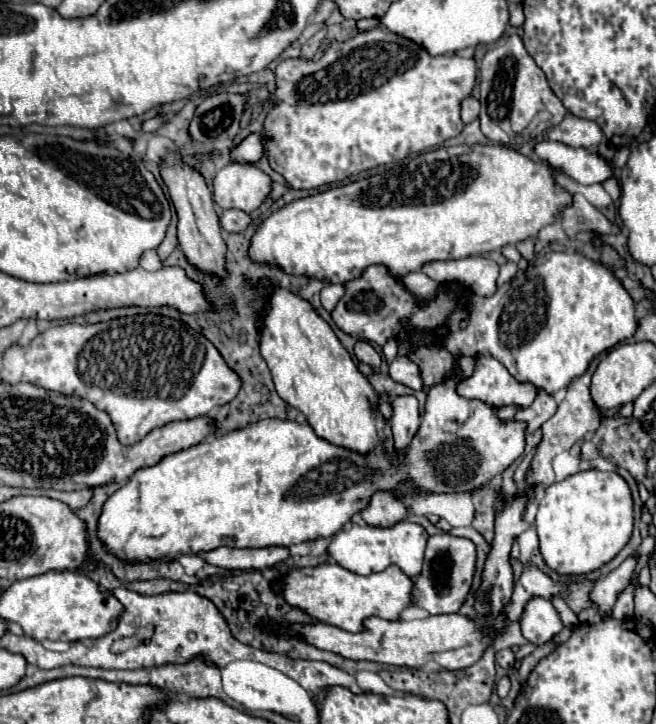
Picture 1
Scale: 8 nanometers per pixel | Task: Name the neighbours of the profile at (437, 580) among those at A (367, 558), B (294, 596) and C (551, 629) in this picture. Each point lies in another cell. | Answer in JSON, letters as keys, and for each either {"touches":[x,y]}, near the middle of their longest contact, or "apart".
{"A":{"touches":[423,559]},"B":{"touches":[412,590]},"C":"apart"}

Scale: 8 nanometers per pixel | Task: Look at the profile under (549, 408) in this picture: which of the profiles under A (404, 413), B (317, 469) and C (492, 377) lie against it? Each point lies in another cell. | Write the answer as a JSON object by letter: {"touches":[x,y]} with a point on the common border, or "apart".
{"A":"apart","B":{"touches":[523,422]},"C":{"touches":[532,402]}}

